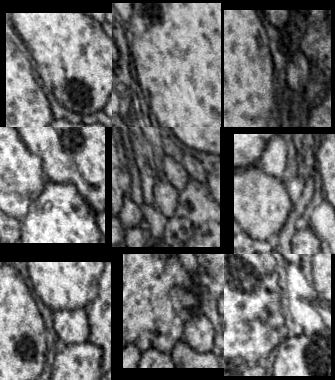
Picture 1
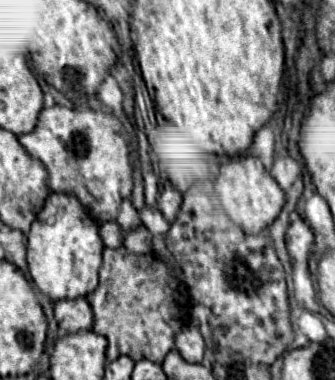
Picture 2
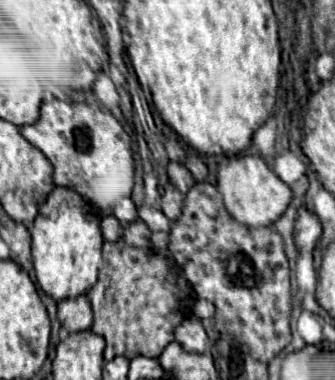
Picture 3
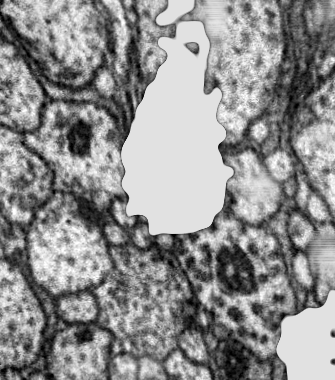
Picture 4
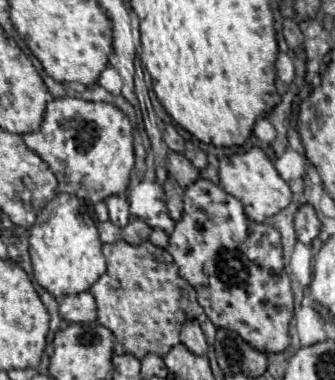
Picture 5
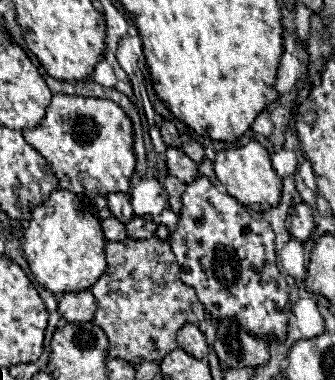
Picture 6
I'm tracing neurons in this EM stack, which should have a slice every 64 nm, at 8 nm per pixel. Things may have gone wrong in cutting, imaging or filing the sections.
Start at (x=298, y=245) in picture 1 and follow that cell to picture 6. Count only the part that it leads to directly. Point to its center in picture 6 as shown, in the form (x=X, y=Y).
(x=300, y=224)

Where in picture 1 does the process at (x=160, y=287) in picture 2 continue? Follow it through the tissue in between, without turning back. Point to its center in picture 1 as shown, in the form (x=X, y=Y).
(x=149, y=300)

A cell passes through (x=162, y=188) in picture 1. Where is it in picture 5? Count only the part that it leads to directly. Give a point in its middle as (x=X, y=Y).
(x=174, y=192)

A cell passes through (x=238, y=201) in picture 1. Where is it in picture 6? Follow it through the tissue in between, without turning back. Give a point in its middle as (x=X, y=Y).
(x=247, y=172)

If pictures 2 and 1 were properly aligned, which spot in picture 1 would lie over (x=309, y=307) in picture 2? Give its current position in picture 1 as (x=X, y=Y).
(x=303, y=297)

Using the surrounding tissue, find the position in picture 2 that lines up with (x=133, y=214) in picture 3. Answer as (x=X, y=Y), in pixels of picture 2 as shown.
(x=134, y=217)

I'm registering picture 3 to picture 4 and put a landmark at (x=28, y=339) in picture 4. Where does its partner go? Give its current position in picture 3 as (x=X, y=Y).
(x=36, y=347)

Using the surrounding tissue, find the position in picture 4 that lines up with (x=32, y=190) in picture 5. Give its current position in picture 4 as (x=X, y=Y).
(x=31, y=186)

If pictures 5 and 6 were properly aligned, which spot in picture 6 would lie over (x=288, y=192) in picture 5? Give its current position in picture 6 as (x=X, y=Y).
(x=282, y=192)

